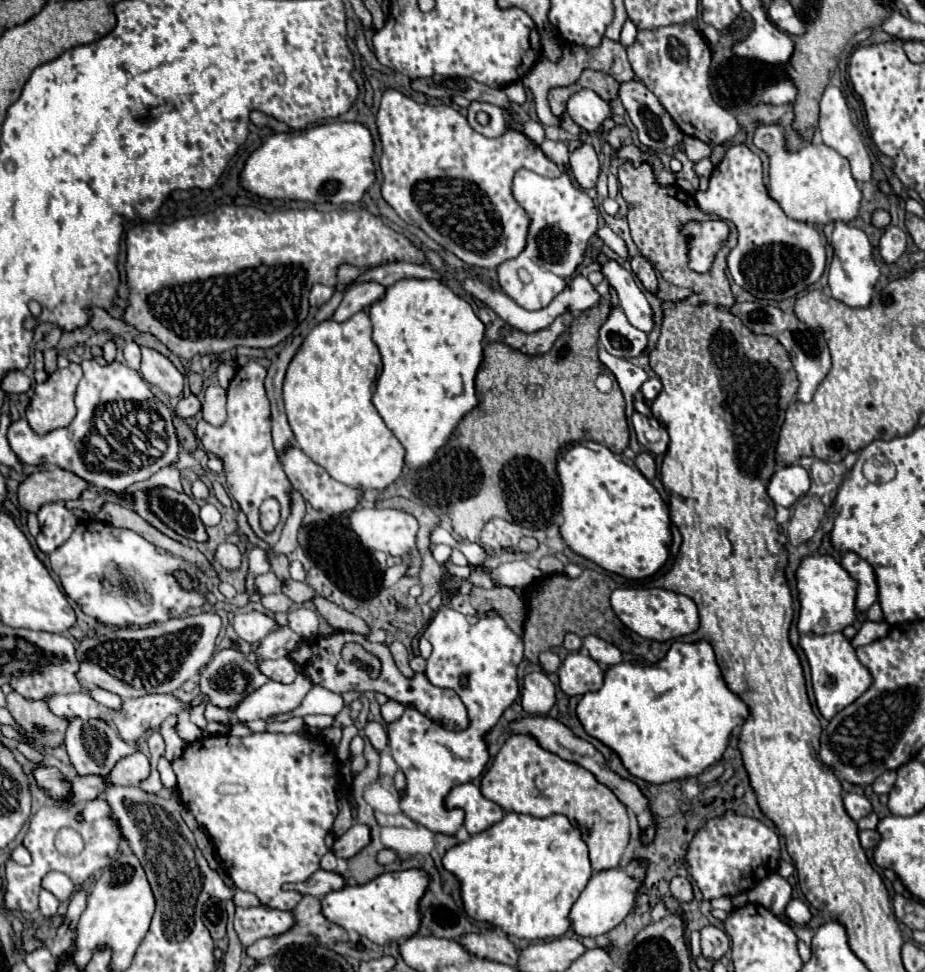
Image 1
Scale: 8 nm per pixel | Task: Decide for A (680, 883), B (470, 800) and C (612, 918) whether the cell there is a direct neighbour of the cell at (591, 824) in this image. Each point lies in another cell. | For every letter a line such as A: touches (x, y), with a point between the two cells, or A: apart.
A: apart
B: touches (490, 799)
C: touches (609, 867)

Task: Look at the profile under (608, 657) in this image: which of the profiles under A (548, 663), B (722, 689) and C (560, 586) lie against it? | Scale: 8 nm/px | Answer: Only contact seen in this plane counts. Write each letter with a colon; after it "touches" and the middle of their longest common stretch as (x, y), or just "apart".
A: apart
B: touches (613, 665)
C: touches (605, 640)

